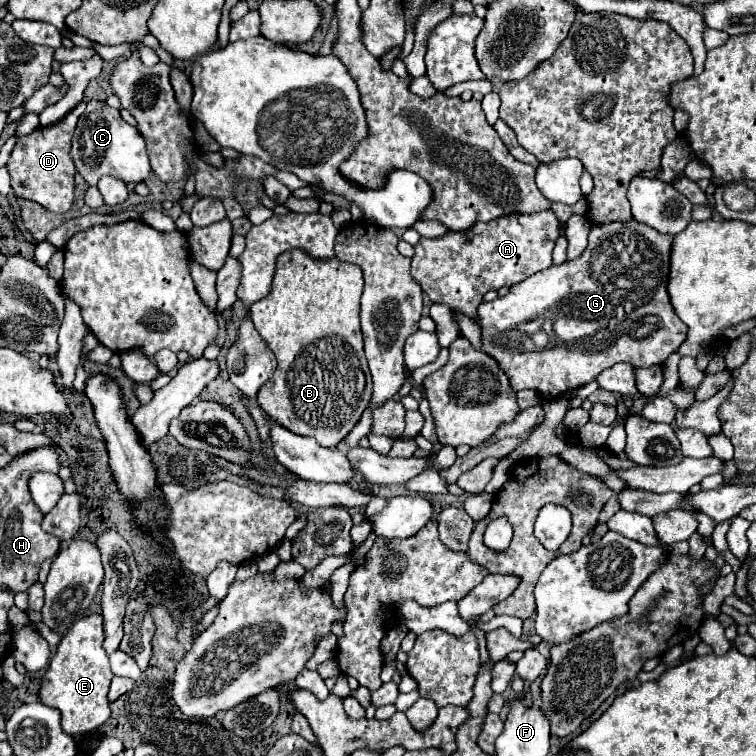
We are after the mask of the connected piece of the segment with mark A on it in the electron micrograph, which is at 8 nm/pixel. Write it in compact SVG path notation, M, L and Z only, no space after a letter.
M548 209L526 215L502 215L488 223L478 221L466 231L448 231L436 239L422 237L414 245L410 275L432 303L444 303L474 319L484 293L490 289L498 291L502 285L516 285L552 265L558 225L554 211Z

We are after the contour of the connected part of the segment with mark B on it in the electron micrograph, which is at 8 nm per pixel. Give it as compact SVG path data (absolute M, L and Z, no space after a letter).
M294 249L280 255L270 295L250 307L256 331L278 361L274 375L258 389L258 405L278 425L296 435L314 437L322 447L336 447L356 425L360 411L368 407L368 399L372 397L372 375L368 375L368 363L364 359L358 311L362 287L364 279L360 267L340 259L330 259L330 263L312 261L308 255Z

